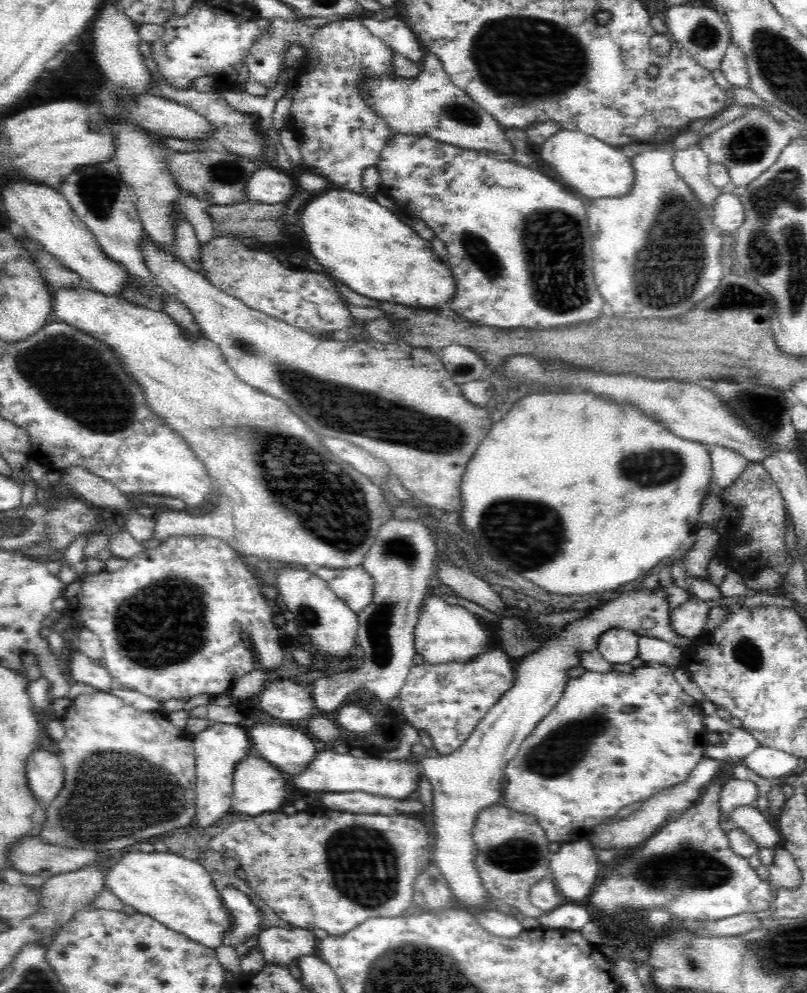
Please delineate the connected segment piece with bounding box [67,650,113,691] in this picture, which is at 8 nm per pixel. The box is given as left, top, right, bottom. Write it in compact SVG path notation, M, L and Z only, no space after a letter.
M80 650L68 656L67 660L69 661L67 672L70 672L77 682L89 684L98 690L104 688L104 691L108 691L108 688L112 688L112 674L102 662L92 661L86 653Z

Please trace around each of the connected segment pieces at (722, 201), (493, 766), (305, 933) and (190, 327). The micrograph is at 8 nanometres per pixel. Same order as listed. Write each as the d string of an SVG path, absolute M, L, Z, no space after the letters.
M730 189L722 192L711 204L711 208L710 220L723 234L736 232L745 221L745 207Z
M658 590L656 594L652 594L652 592L628 592L628 594L622 594L618 600L612 600L610 604L596 608L588 618L572 622L560 638L548 639L543 642L538 652L532 653L532 656L525 656L520 664L517 664L516 676L510 690L502 694L494 706L490 706L490 710L487 710L482 720L478 722L478 726L475 726L474 732L458 750L434 757L420 756L420 758L416 758L416 756L410 756L410 759L416 760L422 765L424 774L428 776L428 780L432 784L432 814L430 814L432 816L430 835L432 836L432 852L434 853L434 858L432 858L434 863L432 864L447 880L454 902L460 902L464 908L470 908L476 912L498 907L497 904L493 903L490 894L486 893L486 887L482 885L482 879L480 879L475 866L475 858L479 853L474 843L472 828L474 828L478 814L486 806L501 804L502 772L510 759L514 758L526 736L532 734L532 730L536 728L537 724L556 706L566 688L568 679L571 678L567 670L580 666L582 654L597 650L598 639L610 630L628 630L638 636L656 637L670 642L680 649L685 649L688 644L696 641L695 639L681 639L681 636L670 625L668 616L669 606L663 590Z
M269 926L263 929L259 935L258 947L267 964L284 964L288 965L294 958L306 958L317 952L316 935L307 928L293 927L285 929L284 927Z
M164 293L159 296L161 300L161 310L166 313L166 316L170 317L170 320L174 320L175 326L181 330L181 334L190 340L190 342L198 342L200 338L205 338L201 334L201 327L197 325L196 318L193 317L192 311L188 306L185 306L184 302L181 302L176 295L172 293Z

